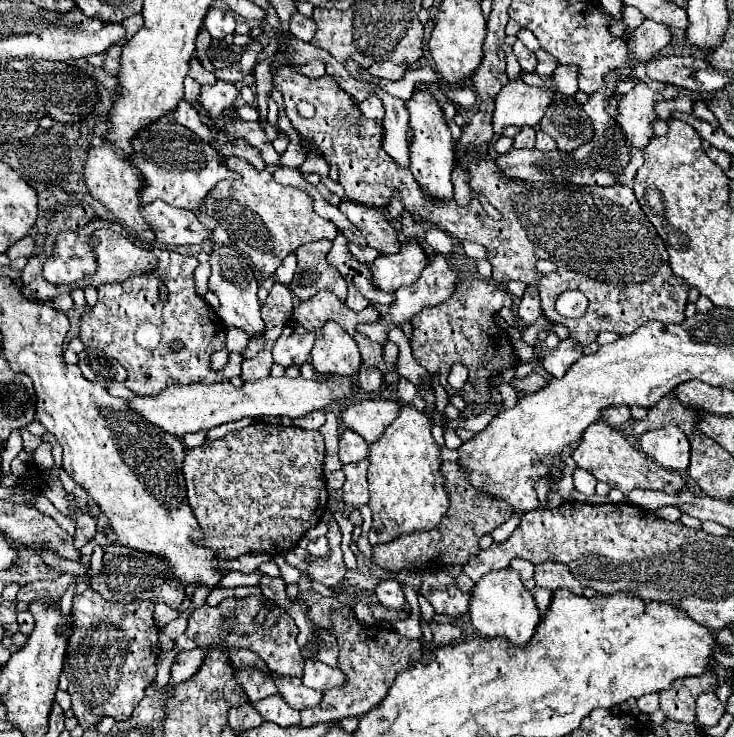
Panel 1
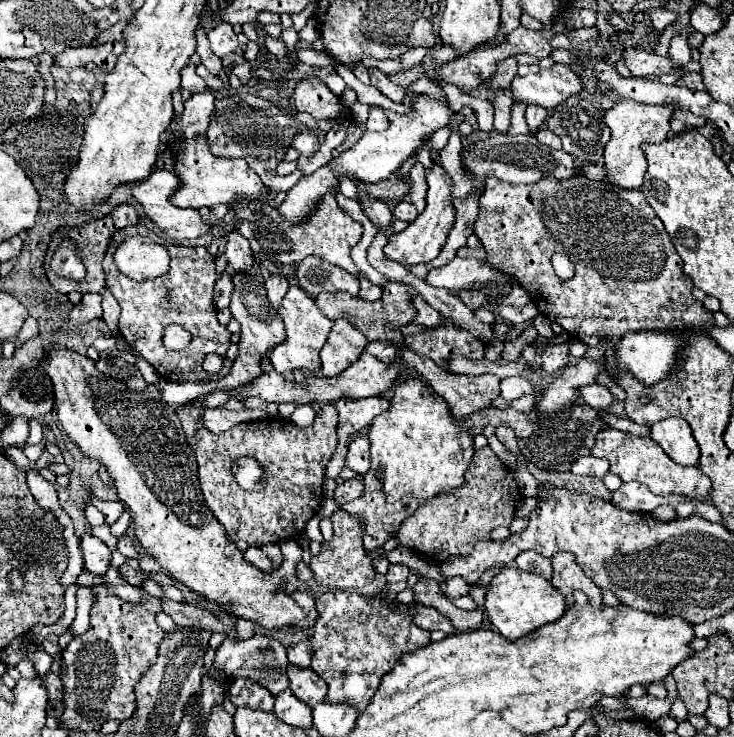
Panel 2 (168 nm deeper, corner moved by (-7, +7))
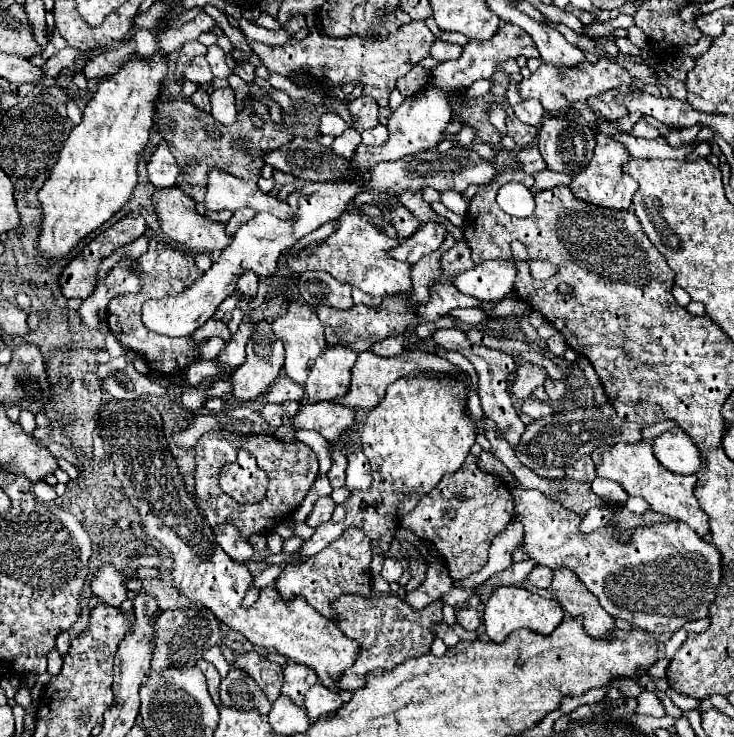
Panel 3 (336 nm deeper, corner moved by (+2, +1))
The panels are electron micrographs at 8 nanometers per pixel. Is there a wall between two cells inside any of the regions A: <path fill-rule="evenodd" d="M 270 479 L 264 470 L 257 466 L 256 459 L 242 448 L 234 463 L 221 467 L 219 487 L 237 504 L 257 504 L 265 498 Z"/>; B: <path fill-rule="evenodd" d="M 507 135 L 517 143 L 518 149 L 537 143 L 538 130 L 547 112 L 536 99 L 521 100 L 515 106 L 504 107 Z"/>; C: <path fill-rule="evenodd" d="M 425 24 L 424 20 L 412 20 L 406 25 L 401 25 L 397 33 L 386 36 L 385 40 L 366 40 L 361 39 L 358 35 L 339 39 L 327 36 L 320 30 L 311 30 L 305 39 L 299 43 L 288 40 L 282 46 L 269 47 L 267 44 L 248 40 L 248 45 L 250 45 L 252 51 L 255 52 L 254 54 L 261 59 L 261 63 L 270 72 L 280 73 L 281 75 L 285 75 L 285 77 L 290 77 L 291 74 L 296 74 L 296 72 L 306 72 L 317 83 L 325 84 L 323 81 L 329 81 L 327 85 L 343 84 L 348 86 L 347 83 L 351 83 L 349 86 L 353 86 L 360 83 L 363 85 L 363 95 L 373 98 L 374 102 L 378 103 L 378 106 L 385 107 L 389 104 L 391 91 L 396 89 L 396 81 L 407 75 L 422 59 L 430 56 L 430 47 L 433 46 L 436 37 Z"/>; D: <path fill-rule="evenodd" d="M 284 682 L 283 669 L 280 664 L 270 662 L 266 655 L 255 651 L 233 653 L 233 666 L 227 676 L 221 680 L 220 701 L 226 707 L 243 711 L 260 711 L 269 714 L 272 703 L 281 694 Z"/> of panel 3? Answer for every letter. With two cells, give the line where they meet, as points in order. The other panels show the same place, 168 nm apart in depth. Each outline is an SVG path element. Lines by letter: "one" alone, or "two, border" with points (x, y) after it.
A: one
B: two, border (512, 106), (512, 111), (521, 121), (527, 122), (538, 129)
C: one
D: two, border (232, 668), (244, 670), (271, 704)

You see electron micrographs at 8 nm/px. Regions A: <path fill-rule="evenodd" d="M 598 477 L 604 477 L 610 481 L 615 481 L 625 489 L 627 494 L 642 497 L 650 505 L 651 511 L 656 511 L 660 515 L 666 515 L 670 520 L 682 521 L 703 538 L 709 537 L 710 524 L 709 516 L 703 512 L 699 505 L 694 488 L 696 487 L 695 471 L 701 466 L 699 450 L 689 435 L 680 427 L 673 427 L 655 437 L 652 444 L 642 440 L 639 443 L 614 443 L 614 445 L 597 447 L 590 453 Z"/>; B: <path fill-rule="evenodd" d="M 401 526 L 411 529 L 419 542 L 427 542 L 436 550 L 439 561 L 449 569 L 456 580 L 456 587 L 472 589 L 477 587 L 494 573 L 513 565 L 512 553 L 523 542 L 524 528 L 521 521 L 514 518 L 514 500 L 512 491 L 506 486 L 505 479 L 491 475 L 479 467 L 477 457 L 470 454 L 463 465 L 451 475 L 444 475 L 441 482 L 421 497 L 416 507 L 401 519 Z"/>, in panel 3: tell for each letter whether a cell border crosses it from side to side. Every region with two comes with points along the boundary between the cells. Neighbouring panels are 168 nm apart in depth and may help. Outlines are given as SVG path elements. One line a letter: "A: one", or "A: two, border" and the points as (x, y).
A: two, border (652, 444), (651, 448), (655, 457), (667, 469), (677, 473), (694, 474)
B: two, border (513, 517), (490, 542), (487, 560), (483, 566), (465, 578), (456, 581)

